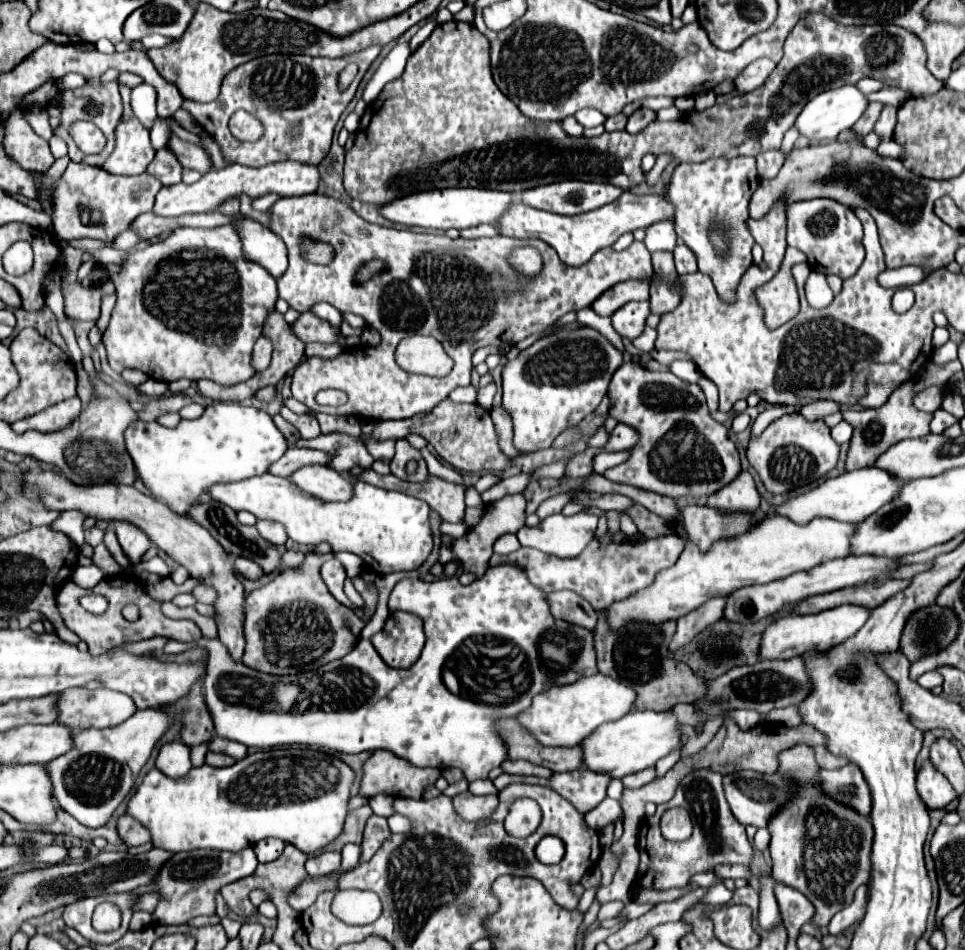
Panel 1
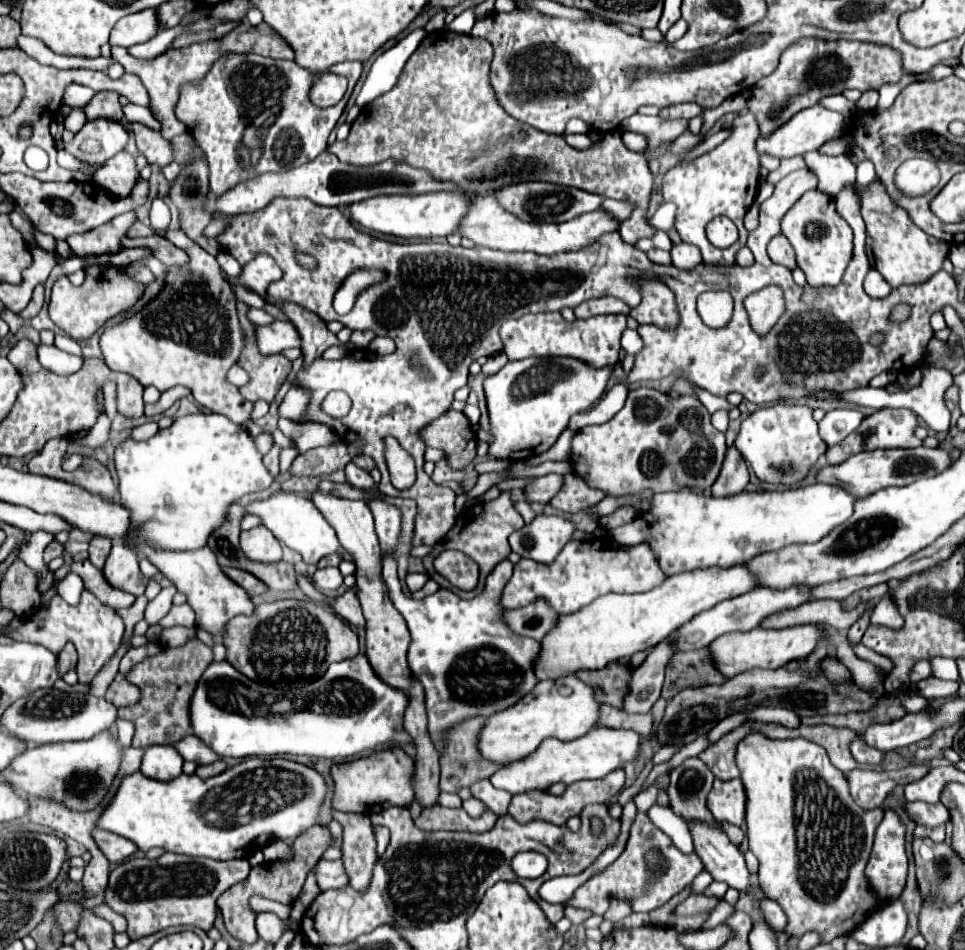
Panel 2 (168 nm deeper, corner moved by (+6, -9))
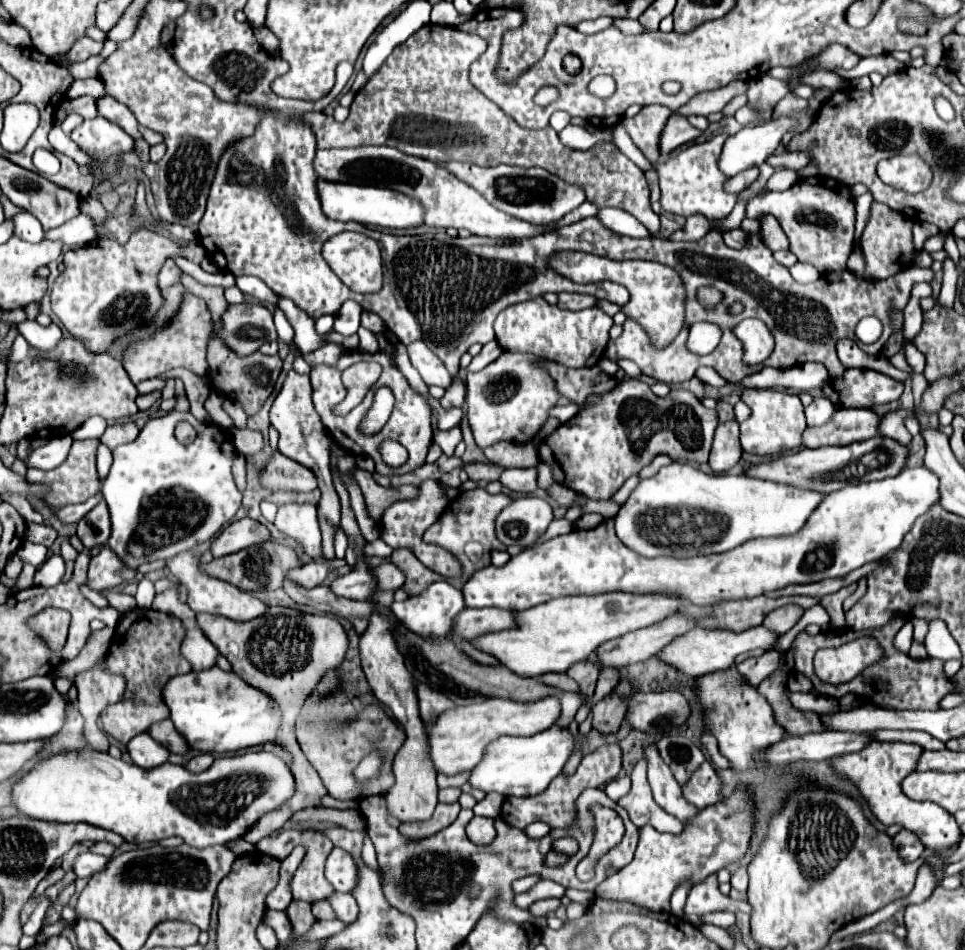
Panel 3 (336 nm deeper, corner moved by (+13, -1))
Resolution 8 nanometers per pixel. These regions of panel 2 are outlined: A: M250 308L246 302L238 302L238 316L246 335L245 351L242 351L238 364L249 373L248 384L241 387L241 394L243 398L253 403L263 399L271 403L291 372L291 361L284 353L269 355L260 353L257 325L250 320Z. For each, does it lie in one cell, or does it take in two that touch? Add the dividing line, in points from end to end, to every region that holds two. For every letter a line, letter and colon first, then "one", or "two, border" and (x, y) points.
A: one

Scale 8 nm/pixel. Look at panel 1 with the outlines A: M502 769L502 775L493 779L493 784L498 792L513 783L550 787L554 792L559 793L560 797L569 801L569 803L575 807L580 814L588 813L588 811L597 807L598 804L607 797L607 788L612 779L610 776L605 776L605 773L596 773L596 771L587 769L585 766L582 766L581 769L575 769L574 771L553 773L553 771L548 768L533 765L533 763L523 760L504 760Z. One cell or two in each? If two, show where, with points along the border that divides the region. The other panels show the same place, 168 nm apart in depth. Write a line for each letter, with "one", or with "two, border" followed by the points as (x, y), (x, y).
A: two, border (503, 772), (537, 775), (540, 777), (548, 777), (553, 774)

